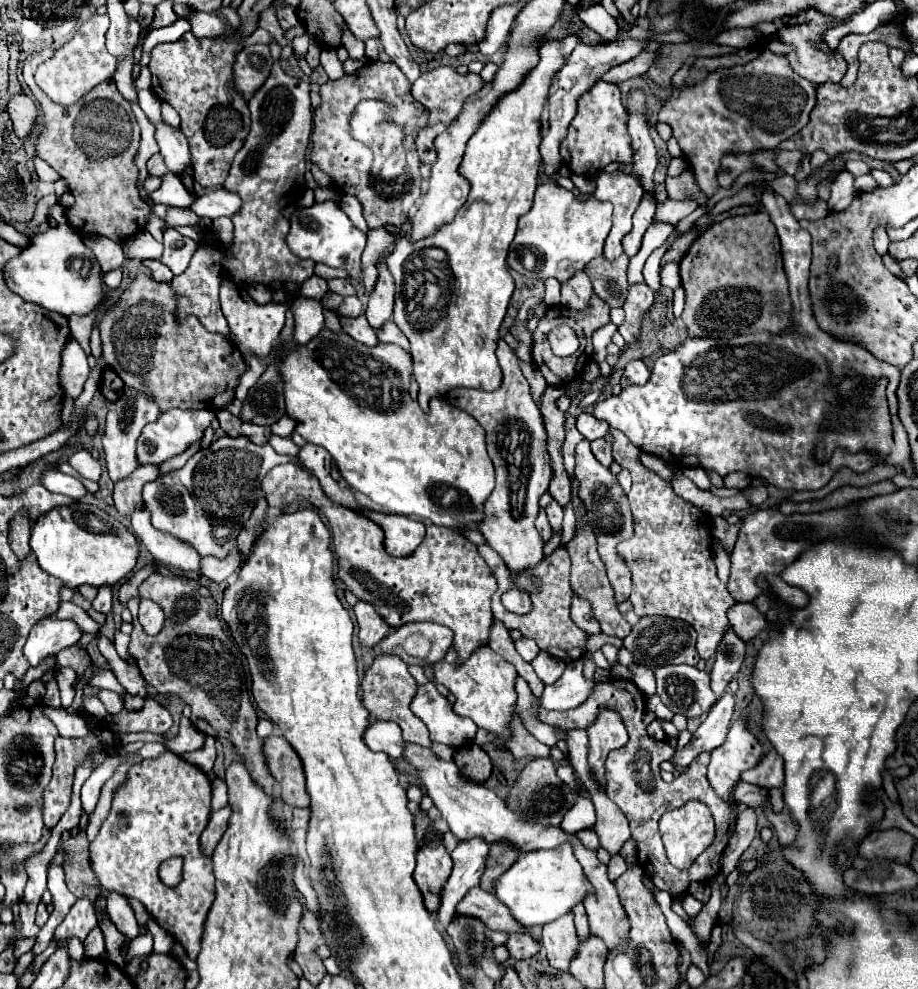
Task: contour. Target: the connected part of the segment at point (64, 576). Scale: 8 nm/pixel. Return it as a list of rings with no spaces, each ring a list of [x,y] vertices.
[[[80,501],[40,515],[32,525],[30,547],[40,567],[70,589],[80,585],[114,585],[134,569],[138,557],[138,541],[126,523],[118,523],[106,511]]]

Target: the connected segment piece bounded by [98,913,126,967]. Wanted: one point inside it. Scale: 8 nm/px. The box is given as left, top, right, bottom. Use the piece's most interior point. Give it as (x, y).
(114, 939)

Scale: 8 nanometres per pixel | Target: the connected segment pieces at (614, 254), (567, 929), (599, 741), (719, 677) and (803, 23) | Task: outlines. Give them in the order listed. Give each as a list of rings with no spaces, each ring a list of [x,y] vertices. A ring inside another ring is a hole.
[[[600,173],[596,177],[596,185],[598,189],[594,197],[598,201],[608,201],[614,205],[612,231],[604,243],[604,257],[608,261],[614,261],[624,253],[622,239],[632,231],[632,215],[642,201],[644,189],[636,179],[620,173],[612,173],[612,175]]]
[[[572,913],[544,925],[540,933],[540,941],[548,953],[550,965],[566,973],[572,957],[576,955],[576,947],[578,947],[578,935],[574,929]]]
[[[604,707],[604,709],[600,709],[594,723],[590,727],[586,727],[586,733],[588,733],[588,763],[596,771],[596,777],[600,779],[598,783],[606,785],[606,781],[604,781],[606,755],[612,749],[624,747],[624,743],[628,739],[626,727],[624,727],[620,715],[616,715],[616,711],[612,711],[610,707]]]
[[[728,627],[726,635],[724,635],[724,643],[718,647],[716,653],[716,663],[712,669],[712,691],[716,695],[716,699],[720,699],[730,683],[730,679],[738,673],[738,669],[742,667],[744,661],[744,641],[736,637],[736,633],[732,631],[732,627]]]
[[[810,7],[810,9],[802,9],[802,11],[798,11],[798,13],[794,13],[794,15],[788,15],[788,17],[778,17],[778,19],[774,19],[772,23],[774,23],[776,29],[778,29],[778,31],[776,31],[776,37],[778,37],[782,43],[794,47],[794,51],[790,51],[790,53],[786,53],[786,55],[782,55],[782,57],[788,59],[790,67],[792,67],[800,77],[808,79],[808,81],[814,83],[814,85],[820,85],[820,83],[826,83],[826,81],[830,81],[830,83],[840,83],[840,81],[842,81],[842,75],[846,75],[846,71],[848,71],[848,63],[844,61],[844,57],[842,57],[838,51],[826,53],[826,51],[822,51],[822,49],[816,47],[816,43],[822,41],[824,31],[840,25],[840,21],[832,19],[832,15],[824,15],[824,13],[820,13],[818,9]]]

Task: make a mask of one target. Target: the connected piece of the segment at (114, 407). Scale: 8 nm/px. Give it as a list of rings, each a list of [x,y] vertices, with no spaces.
[[[124,387],[124,395],[120,395],[120,399],[110,405],[110,411],[106,415],[104,435],[102,435],[102,449],[104,449],[104,459],[112,481],[120,481],[128,477],[140,465],[136,461],[136,439],[140,437],[144,425],[152,423],[158,415],[160,415],[158,403],[154,403],[150,395],[142,395],[132,387]]]

